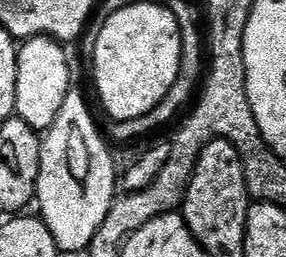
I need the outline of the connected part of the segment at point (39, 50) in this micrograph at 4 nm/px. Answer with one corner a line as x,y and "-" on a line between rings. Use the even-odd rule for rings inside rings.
30,37
19,46
16,55
16,112
30,127
46,131
58,119
62,103
73,88
72,69
68,66
68,53
61,42
53,37

